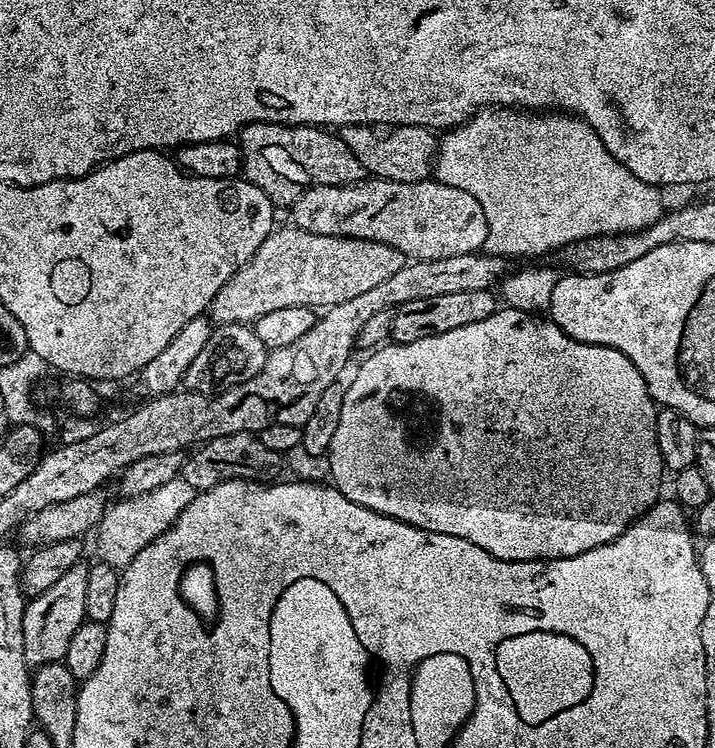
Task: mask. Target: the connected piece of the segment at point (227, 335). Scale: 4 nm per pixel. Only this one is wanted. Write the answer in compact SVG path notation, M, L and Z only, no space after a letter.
M222 324L213 327L210 342L202 346L194 362L190 362L190 370L186 370L183 387L190 392L201 392L210 396L225 392L228 388L238 386L266 366L266 358L270 349L258 338L255 327L246 324Z

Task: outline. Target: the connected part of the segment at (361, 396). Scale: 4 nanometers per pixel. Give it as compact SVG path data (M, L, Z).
M504 306L490 318L482 318L482 322L470 322L470 326L458 326L458 330L446 330L446 334L434 334L430 338L418 338L418 342L410 342L409 344L389 342L369 351L365 356L368 357L361 362L356 377L350 382L347 381L344 389L344 401L342 402L342 418L338 418L338 430L334 434L334 442L326 457L326 463L332 467L331 483L342 494L346 494L346 498L350 498L350 502L358 502L358 506L366 506L378 514L386 514L390 518L401 520L410 526L418 526L422 530L430 530L438 534L454 534L454 538L466 538L466 542L474 542L474 546L482 546L482 550L486 550L499 560L557 560L558 558L577 556L586 550L594 550L598 546L618 539L635 520L640 519L653 504L657 503L656 487L660 484L660 475L665 475L666 472L664 465L660 462L658 442L656 441L658 405L649 394L642 374L634 366L634 362L630 362L630 358L626 358L626 354L606 346L583 344L567 336L550 318L531 312L520 312L517 308Z

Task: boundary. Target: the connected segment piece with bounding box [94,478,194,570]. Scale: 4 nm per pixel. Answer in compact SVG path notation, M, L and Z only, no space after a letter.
M177 478L170 482L162 482L162 486L154 486L150 491L137 496L117 499L117 504L109 503L104 509L99 524L94 529L96 548L100 551L99 559L111 568L123 570L138 554L138 550L154 542L154 538L162 535L176 521L178 514L186 510L193 495L194 490L190 482Z

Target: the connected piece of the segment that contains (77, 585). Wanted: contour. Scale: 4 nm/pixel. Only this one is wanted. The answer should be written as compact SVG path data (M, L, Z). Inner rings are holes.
M79 562L73 565L46 594L31 597L24 605L22 618L22 642L24 643L24 657L29 666L55 664L63 661L66 646L70 646L70 637L78 626L83 624L86 617L86 574L89 565Z

